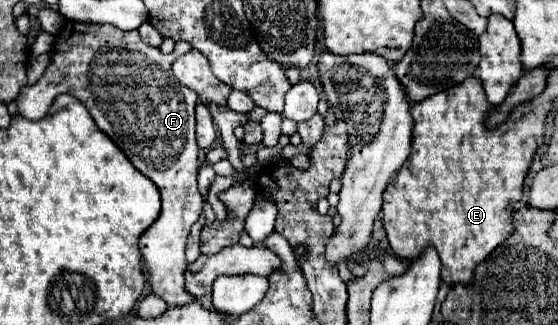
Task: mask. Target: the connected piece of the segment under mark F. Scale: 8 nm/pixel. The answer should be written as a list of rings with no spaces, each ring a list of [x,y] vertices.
[[[67,19],[61,31],[57,33],[57,41],[51,51],[51,63],[47,65],[43,77],[29,87],[23,87],[17,99],[19,113],[31,121],[37,121],[49,113],[49,105],[61,93],[77,97],[95,119],[97,127],[107,133],[117,147],[127,155],[127,159],[147,175],[161,191],[161,213],[157,221],[141,235],[139,251],[143,263],[149,273],[149,283],[153,295],[161,297],[169,307],[181,307],[197,301],[185,289],[185,243],[191,225],[199,219],[203,211],[203,199],[197,191],[197,171],[199,171],[199,147],[195,141],[195,103],[197,93],[181,85],[173,73],[171,63],[191,49],[189,43],[177,41],[173,53],[161,53],[157,47],[151,47],[141,41],[137,31],[119,31],[113,25],[95,25],[95,23],[77,23]]]

